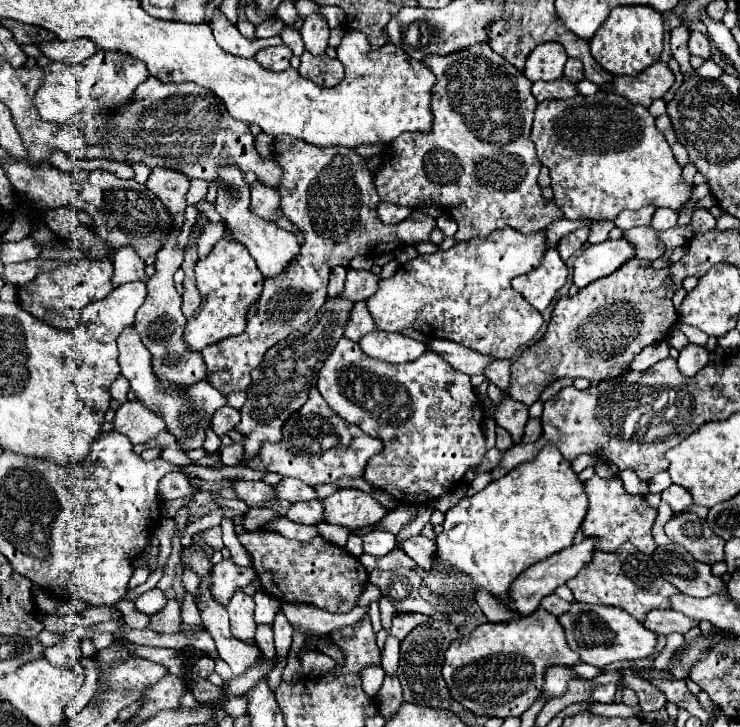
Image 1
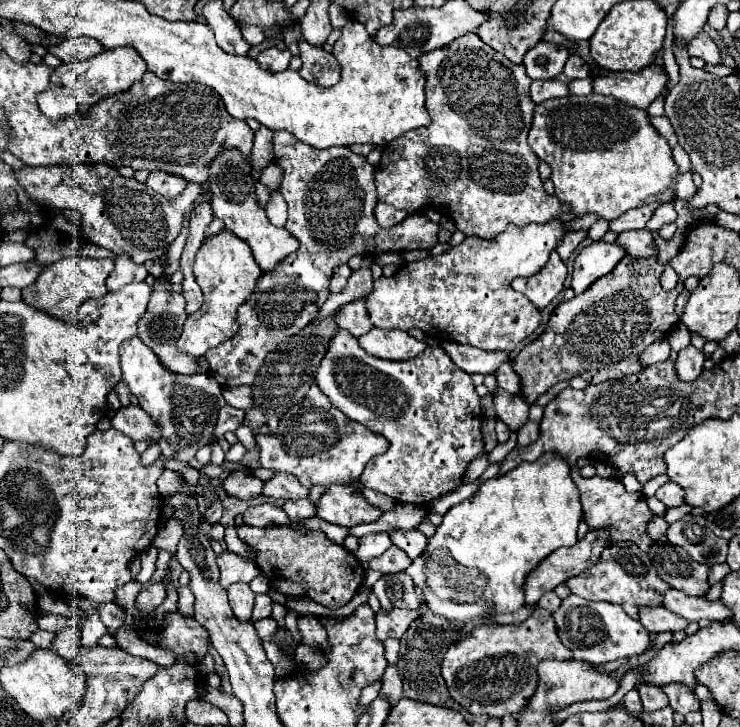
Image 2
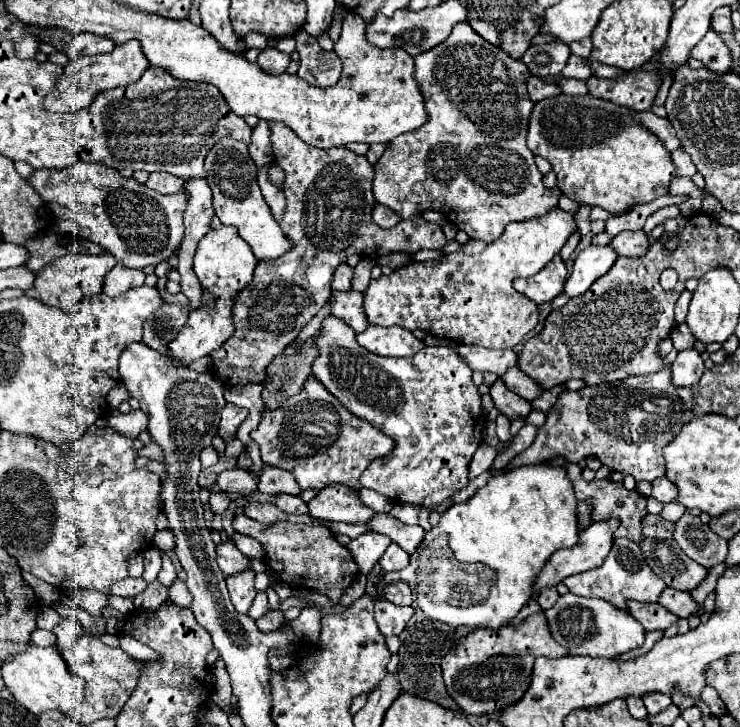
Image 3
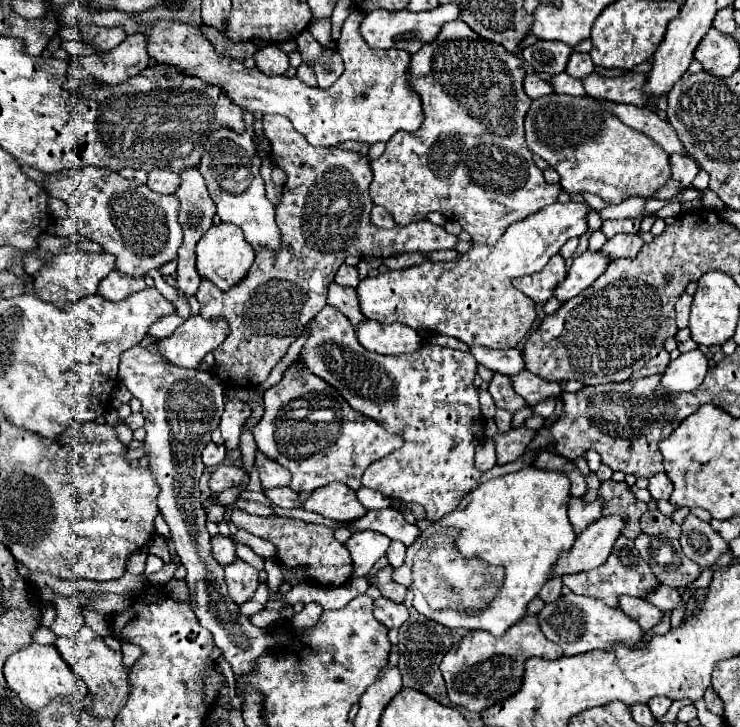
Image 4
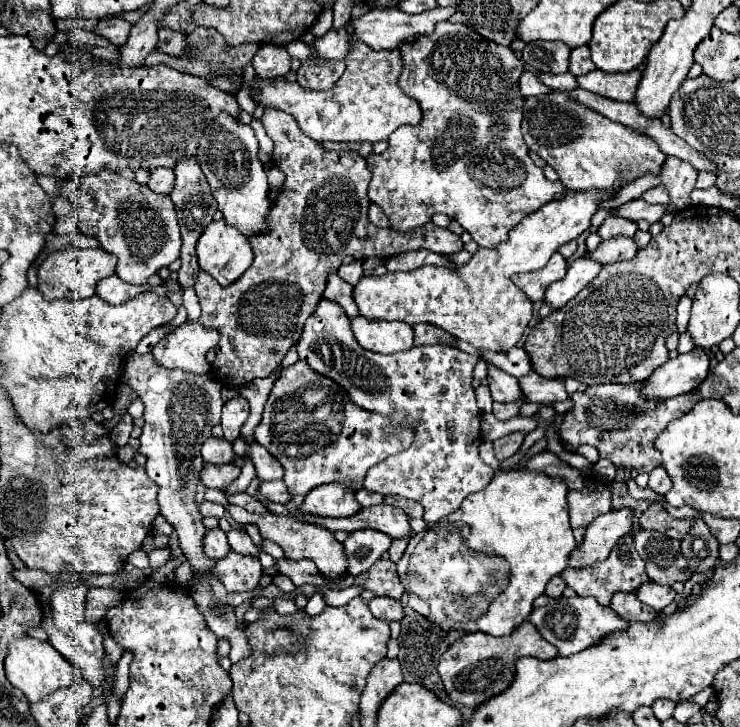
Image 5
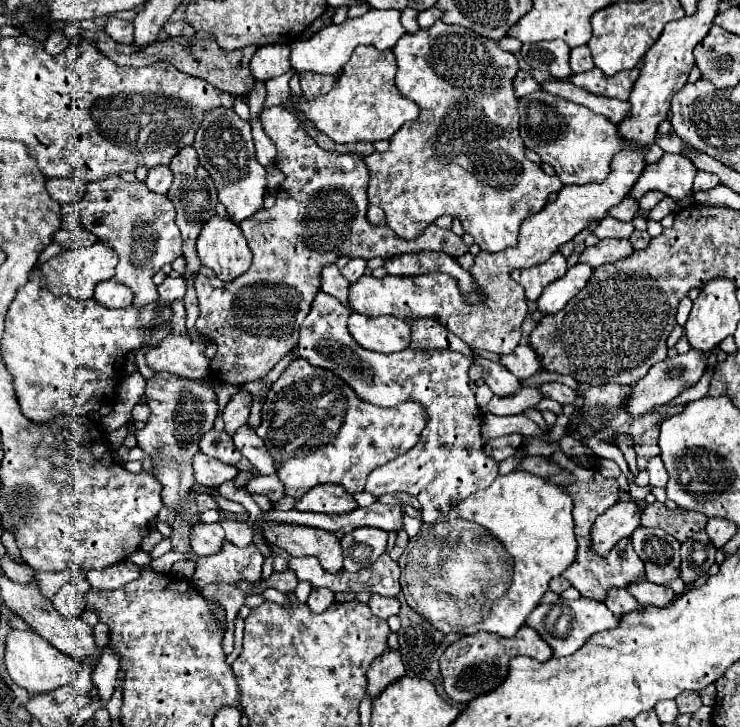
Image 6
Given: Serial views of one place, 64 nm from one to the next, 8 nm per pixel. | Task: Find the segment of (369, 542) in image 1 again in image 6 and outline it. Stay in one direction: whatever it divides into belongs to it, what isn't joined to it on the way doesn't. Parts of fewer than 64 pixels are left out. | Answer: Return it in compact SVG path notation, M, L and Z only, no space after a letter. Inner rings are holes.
M356 528L346 534L340 544L344 550L344 570L358 572L374 564L386 552L388 534L378 528Z

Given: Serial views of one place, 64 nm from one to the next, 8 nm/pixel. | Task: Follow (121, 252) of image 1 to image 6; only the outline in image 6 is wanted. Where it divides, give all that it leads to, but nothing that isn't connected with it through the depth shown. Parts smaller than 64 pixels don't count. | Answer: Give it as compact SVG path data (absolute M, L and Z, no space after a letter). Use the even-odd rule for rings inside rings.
M116 278L104 280L96 286L96 294L94 298L106 306L106 308L126 308L132 304L134 296L130 288L124 288L124 284L120 284Z

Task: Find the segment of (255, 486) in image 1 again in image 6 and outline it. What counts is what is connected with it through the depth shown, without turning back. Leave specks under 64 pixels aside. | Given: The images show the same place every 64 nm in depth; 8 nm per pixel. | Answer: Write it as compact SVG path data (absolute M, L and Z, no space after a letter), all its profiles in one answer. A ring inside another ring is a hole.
M204 452L196 454L192 466L194 466L194 478L202 486L220 486L228 480L234 480L238 474L236 466L230 466L216 458L210 458Z

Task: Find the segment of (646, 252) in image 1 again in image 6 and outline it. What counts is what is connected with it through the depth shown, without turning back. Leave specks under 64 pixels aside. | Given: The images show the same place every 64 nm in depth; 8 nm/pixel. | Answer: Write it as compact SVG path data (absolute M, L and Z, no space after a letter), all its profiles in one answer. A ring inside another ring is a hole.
M600 240L594 248L586 248L580 254L578 262L590 264L592 268L598 268L606 262L616 262L620 258L626 258L634 252L630 240Z

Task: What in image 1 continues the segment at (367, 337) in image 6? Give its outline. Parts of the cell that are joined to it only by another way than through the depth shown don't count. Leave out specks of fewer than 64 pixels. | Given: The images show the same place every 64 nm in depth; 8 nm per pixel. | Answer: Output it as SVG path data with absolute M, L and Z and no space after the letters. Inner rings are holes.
M374 330L366 334L360 340L360 348L372 358L392 364L412 362L424 354L424 342L406 338L396 332L382 332L382 330Z

